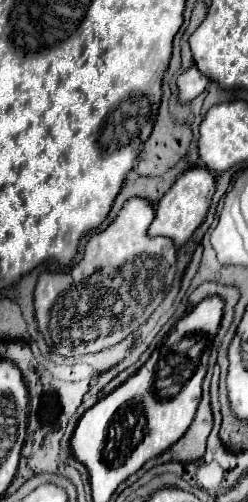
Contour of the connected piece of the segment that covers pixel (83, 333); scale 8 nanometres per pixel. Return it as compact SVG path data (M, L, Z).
M130 198L118 212L116 220L88 240L84 258L70 272L40 274L34 290L36 322L52 352L60 356L82 356L110 348L138 330L138 326L146 322L156 306L160 306L176 274L176 248L168 238L150 238L146 234L152 220L154 210L144 198Z

